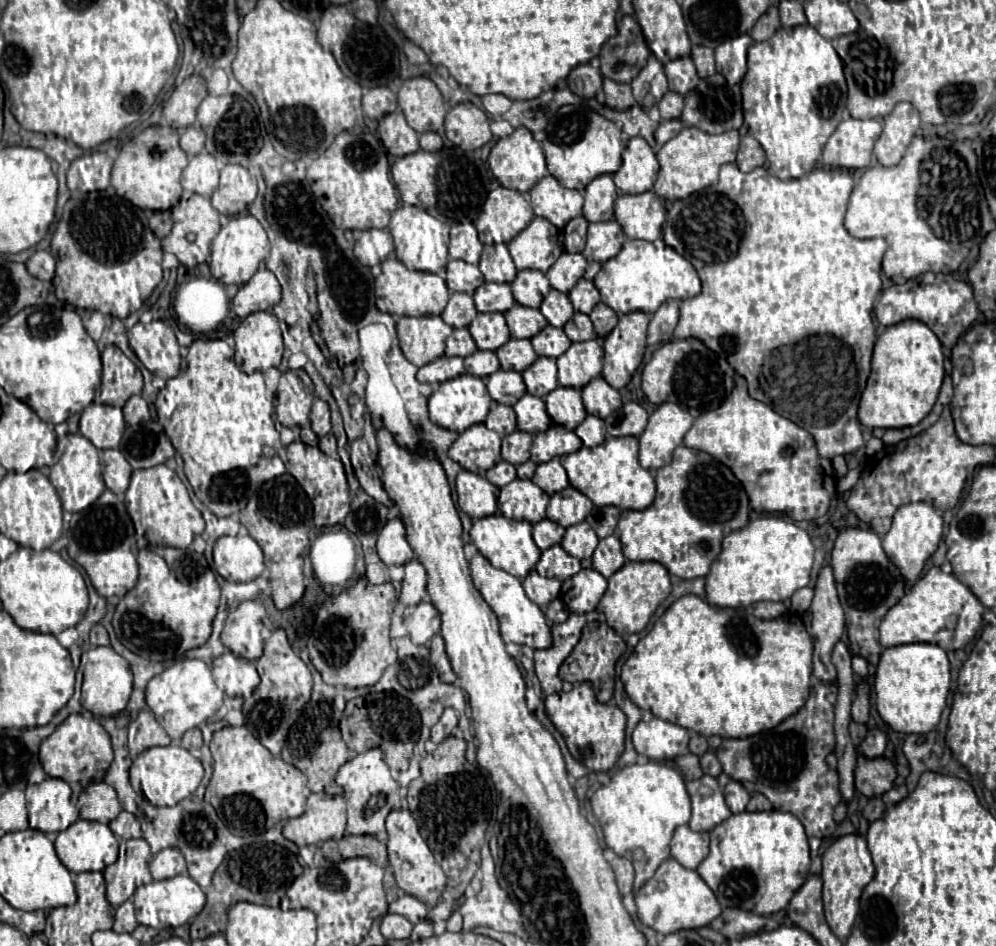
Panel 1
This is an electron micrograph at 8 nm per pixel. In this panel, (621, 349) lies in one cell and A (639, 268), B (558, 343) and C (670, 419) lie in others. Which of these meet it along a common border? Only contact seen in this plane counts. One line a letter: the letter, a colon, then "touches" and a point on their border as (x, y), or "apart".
A: touches (635, 311)
B: apart
C: apart

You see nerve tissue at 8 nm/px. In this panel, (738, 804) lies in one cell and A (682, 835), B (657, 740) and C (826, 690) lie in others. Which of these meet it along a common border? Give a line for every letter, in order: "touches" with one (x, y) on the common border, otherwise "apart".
A: apart
B: apart
C: touches (742, 784)

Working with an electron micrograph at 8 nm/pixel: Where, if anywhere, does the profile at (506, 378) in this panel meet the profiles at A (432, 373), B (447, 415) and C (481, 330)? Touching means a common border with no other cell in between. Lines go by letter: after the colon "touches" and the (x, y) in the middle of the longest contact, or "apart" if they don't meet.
A: apart
B: touches (487, 389)
C: apart

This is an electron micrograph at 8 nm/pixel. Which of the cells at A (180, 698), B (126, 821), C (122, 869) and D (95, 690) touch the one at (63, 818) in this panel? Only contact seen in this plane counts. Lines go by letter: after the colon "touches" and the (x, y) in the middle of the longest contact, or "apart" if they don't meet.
A: apart
B: apart
C: apart
D: apart

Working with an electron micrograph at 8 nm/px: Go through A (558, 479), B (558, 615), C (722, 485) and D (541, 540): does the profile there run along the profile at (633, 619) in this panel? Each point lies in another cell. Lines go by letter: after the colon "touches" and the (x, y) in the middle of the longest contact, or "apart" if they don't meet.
A: apart
B: apart
C: touches (654, 561)
D: apart

